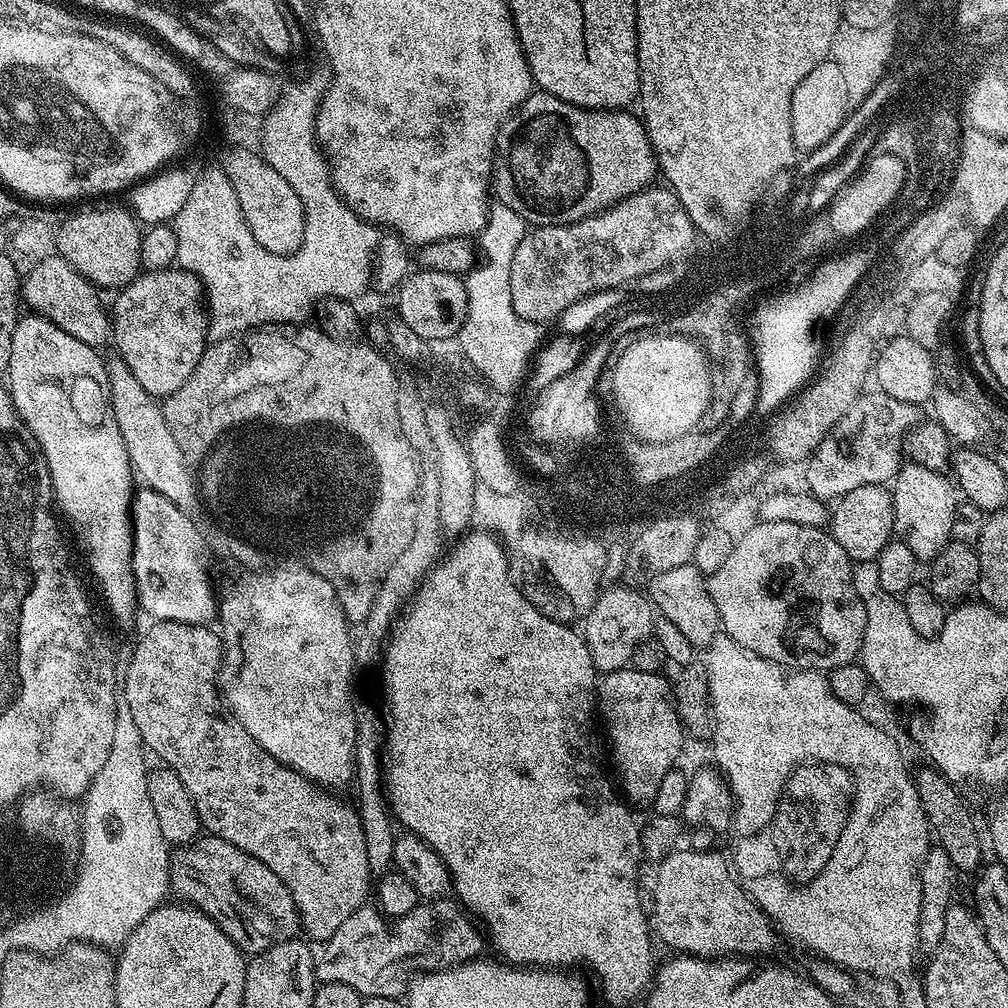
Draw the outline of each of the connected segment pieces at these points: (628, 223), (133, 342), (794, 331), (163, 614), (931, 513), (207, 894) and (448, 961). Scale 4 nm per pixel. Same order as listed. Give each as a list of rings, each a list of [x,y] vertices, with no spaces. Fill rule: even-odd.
[[[649,186],[643,188],[641,192],[635,192],[634,195],[626,197],[624,200],[619,200],[616,204],[611,204],[610,207],[604,208],[598,214],[582,218],[573,224],[553,224],[551,222],[541,223],[541,228],[534,227],[528,230],[522,240],[518,243],[517,250],[514,251],[514,258],[511,259],[510,265],[510,298],[513,300],[514,310],[524,319],[529,319],[539,326],[546,325],[547,320],[552,322],[559,321],[560,316],[568,311],[574,303],[587,298],[596,293],[609,293],[614,289],[620,288],[622,284],[628,284],[631,280],[637,282],[643,281],[648,277],[648,268],[660,268],[660,264],[664,264],[664,260],[672,260],[672,256],[680,256],[680,252],[684,252],[684,248],[688,248],[688,239],[690,238],[688,224],[688,215],[683,206],[680,205],[680,199],[672,193],[671,188],[667,186]]]
[[[179,266],[163,268],[157,272],[141,271],[136,279],[119,289],[116,305],[111,305],[111,339],[116,340],[115,351],[122,357],[130,372],[155,398],[174,394],[202,358],[208,340],[208,316],[206,315],[206,297],[200,279],[192,272],[185,272]]]
[[[864,250],[860,252],[848,252],[845,256],[836,256],[825,264],[817,263],[811,269],[810,275],[803,282],[789,287],[789,292],[768,300],[756,312],[756,329],[750,332],[750,340],[754,345],[754,365],[760,380],[760,389],[757,390],[755,411],[775,413],[790,400],[801,389],[813,379],[818,368],[818,361],[822,356],[822,348],[816,345],[815,328],[823,320],[831,321],[840,309],[848,301],[848,297],[856,291],[867,274],[867,258],[869,253]]]
[[[141,487],[135,493],[132,514],[132,573],[136,579],[136,598],[141,609],[152,615],[153,621],[207,625],[212,615],[212,598],[208,585],[208,560],[201,543],[199,526],[171,504],[162,494]]]
[[[905,463],[890,491],[894,502],[894,536],[910,550],[914,550],[917,560],[931,562],[952,540],[954,514],[958,507],[958,489],[944,472],[926,470],[926,466]]]
[[[216,836],[197,837],[173,851],[169,889],[179,901],[211,917],[241,952],[250,956],[272,944],[295,939],[301,931],[300,916],[281,879],[252,855]]]
[[[449,900],[417,903],[414,910],[393,923],[396,925],[392,932],[384,925],[386,920],[380,909],[364,903],[334,930],[331,938],[323,941],[321,948],[324,949],[314,960],[317,981],[321,984],[346,982],[346,986],[354,986],[365,998],[400,998],[405,995],[413,974],[434,972],[473,959],[472,944],[482,940],[481,933],[479,936],[472,929],[473,921],[459,903]]]

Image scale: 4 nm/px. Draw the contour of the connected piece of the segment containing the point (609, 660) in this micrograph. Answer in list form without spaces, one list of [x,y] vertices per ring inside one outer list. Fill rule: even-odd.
[[[624,584],[617,588],[605,587],[582,621],[582,635],[594,658],[597,673],[607,674],[629,667],[634,650],[638,650],[641,642],[653,635],[657,619],[653,601],[643,591],[640,593],[638,589],[627,588]]]

